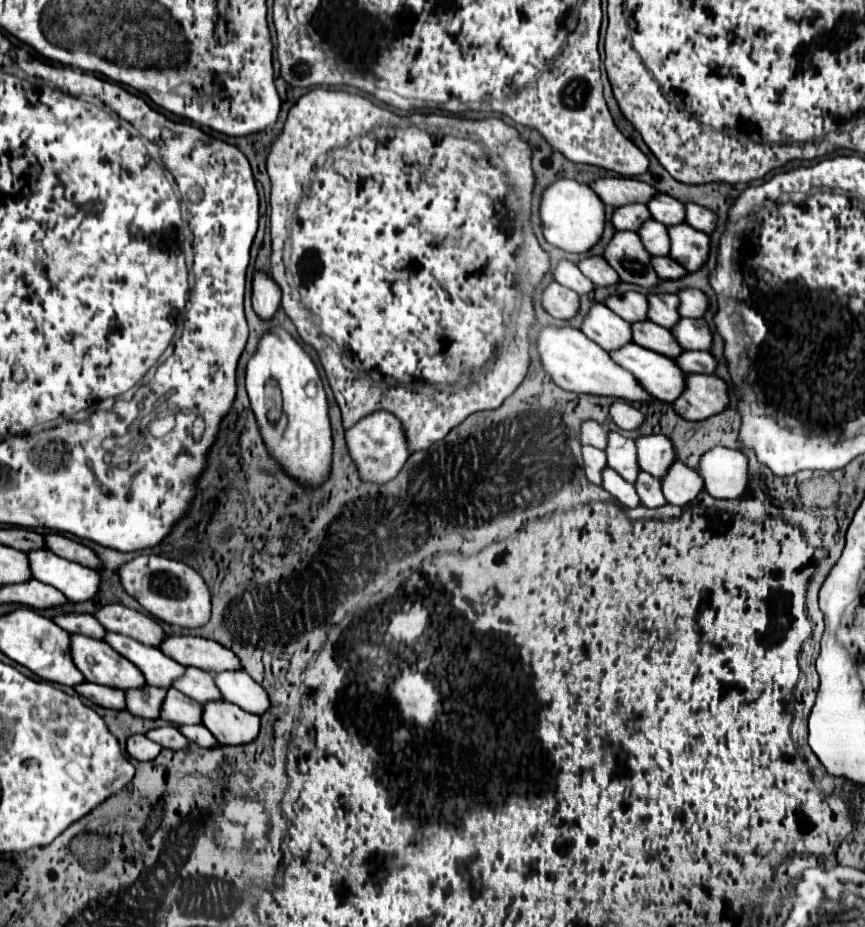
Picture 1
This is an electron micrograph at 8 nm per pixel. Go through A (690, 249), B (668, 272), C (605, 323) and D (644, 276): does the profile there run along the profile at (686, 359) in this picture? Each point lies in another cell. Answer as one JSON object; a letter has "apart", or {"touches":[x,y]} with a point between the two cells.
{"A":"apart","B":"apart","C":"apart","D":"apart"}

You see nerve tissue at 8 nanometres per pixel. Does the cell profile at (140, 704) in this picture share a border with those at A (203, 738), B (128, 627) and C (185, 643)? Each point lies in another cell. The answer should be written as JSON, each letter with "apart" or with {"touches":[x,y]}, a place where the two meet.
{"A":"apart","B":"apart","C":"apart"}

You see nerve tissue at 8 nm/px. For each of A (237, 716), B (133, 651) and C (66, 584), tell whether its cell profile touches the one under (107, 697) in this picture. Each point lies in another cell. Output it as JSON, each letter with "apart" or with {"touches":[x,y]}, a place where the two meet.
{"A":"apart","B":"apart","C":"apart"}

